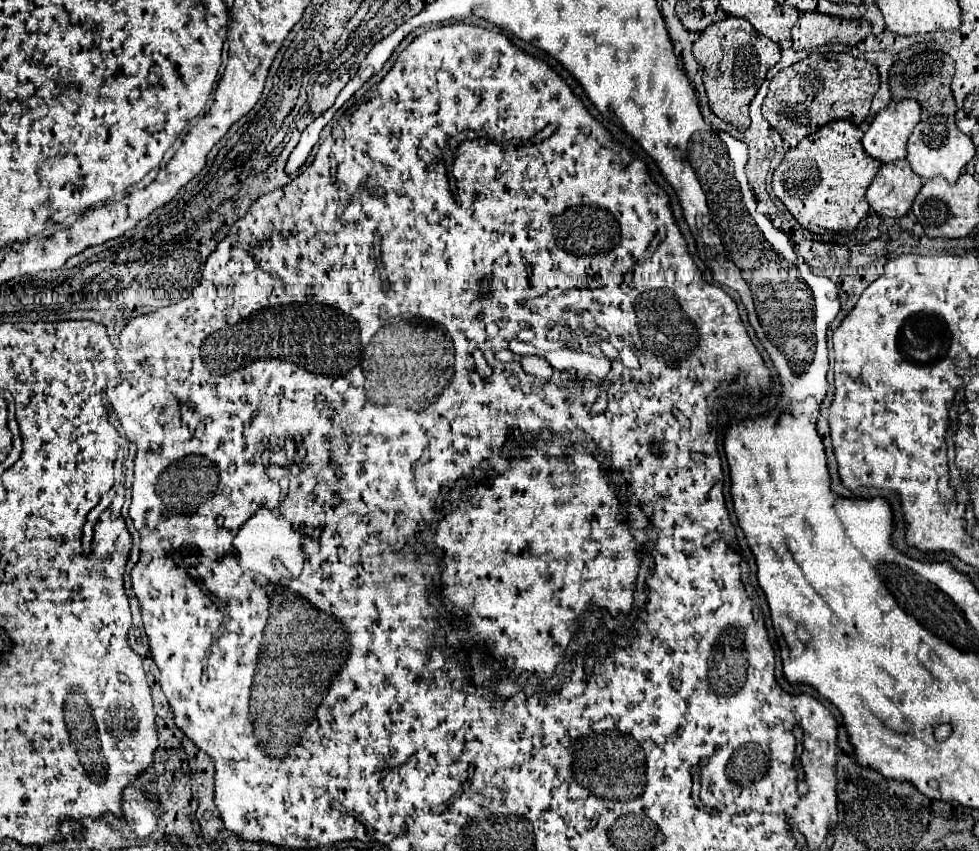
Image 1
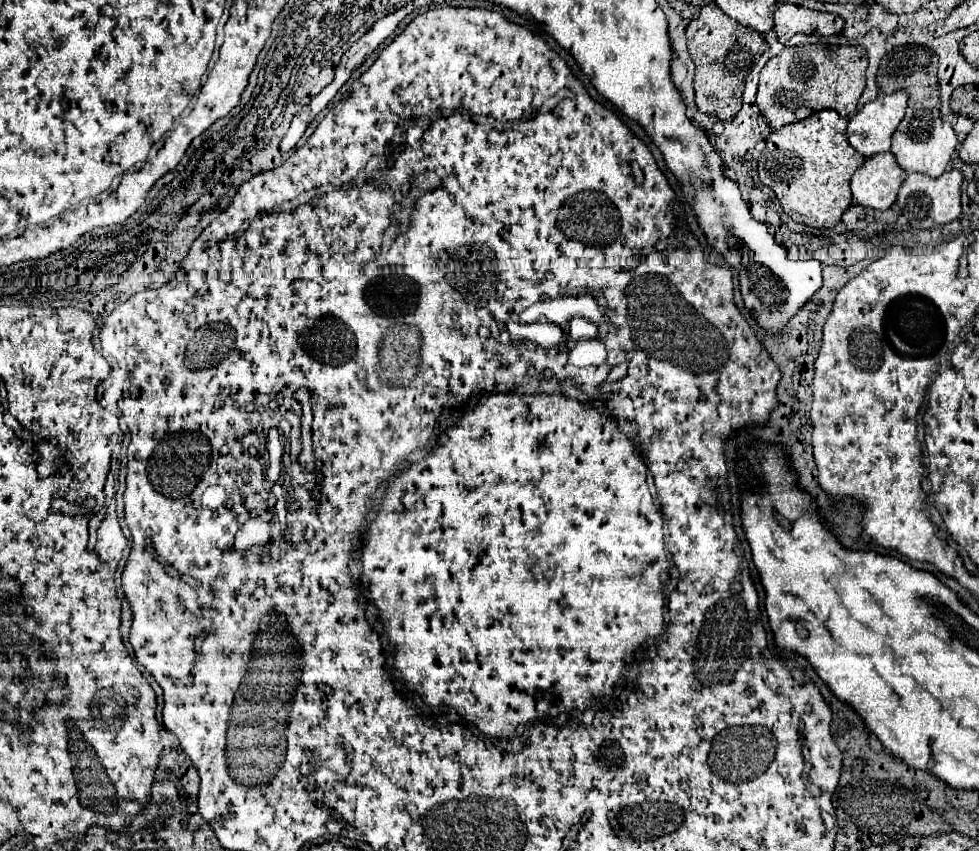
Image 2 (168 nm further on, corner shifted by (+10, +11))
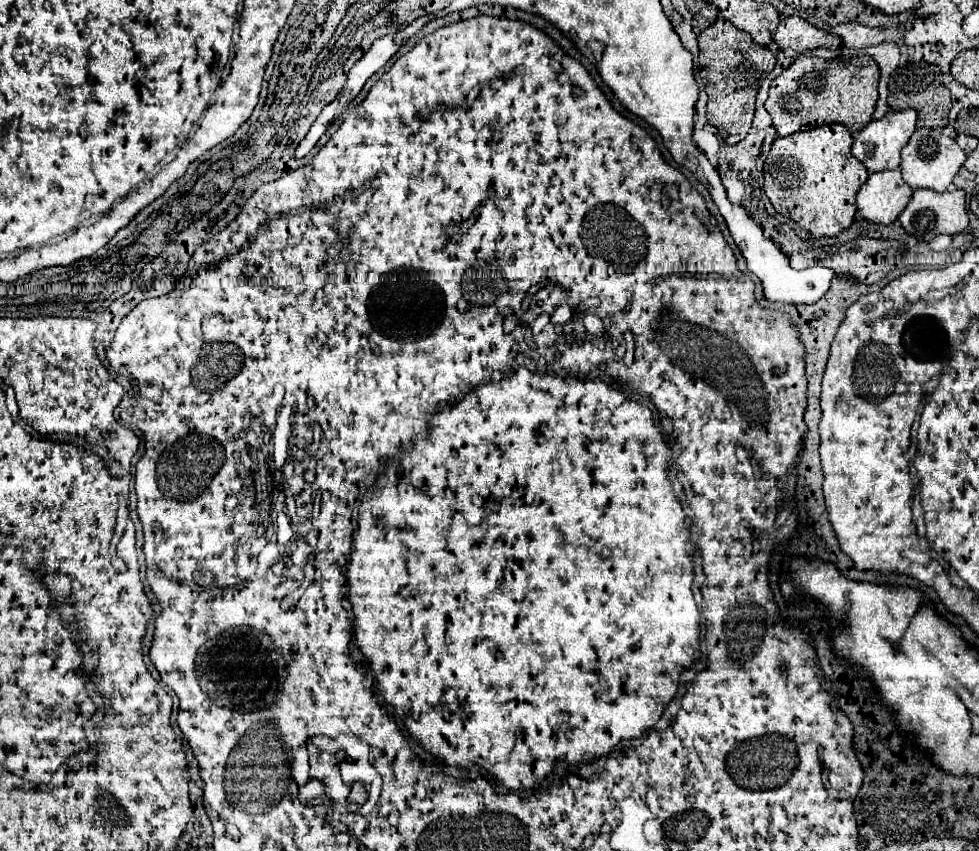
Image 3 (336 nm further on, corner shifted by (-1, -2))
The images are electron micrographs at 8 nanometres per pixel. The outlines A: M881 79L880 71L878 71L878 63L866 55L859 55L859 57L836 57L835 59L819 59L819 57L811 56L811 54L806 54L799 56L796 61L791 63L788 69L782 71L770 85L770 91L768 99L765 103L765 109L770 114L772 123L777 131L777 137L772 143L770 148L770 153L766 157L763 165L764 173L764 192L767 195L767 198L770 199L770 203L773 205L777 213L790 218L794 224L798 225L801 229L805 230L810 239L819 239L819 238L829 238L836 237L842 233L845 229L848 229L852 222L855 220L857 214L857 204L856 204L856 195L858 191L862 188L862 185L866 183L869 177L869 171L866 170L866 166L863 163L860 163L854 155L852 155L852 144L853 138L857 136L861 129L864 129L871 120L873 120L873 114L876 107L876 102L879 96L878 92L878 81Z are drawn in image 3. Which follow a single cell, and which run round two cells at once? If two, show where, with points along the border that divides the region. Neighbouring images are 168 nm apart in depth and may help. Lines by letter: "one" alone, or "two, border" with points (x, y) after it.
A: two, border (778, 136), (787, 136), (792, 132), (829, 123), (841, 124), (854, 136)

